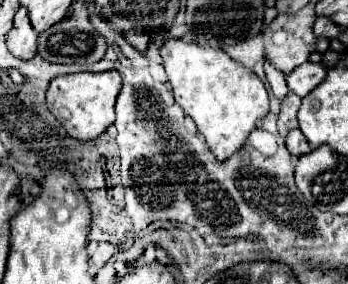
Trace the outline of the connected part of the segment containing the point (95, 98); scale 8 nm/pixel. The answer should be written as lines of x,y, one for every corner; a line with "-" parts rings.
117,70
107,72
77,72
57,76
47,90
47,108
63,124
67,134
77,140
95,140
109,124
115,122
115,98
121,90
121,76

